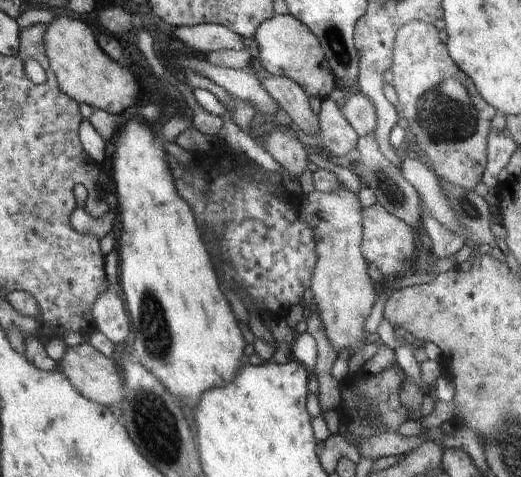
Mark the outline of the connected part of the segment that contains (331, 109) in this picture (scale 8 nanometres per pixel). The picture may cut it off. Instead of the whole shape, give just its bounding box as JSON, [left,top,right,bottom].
[294,96,359,156]

